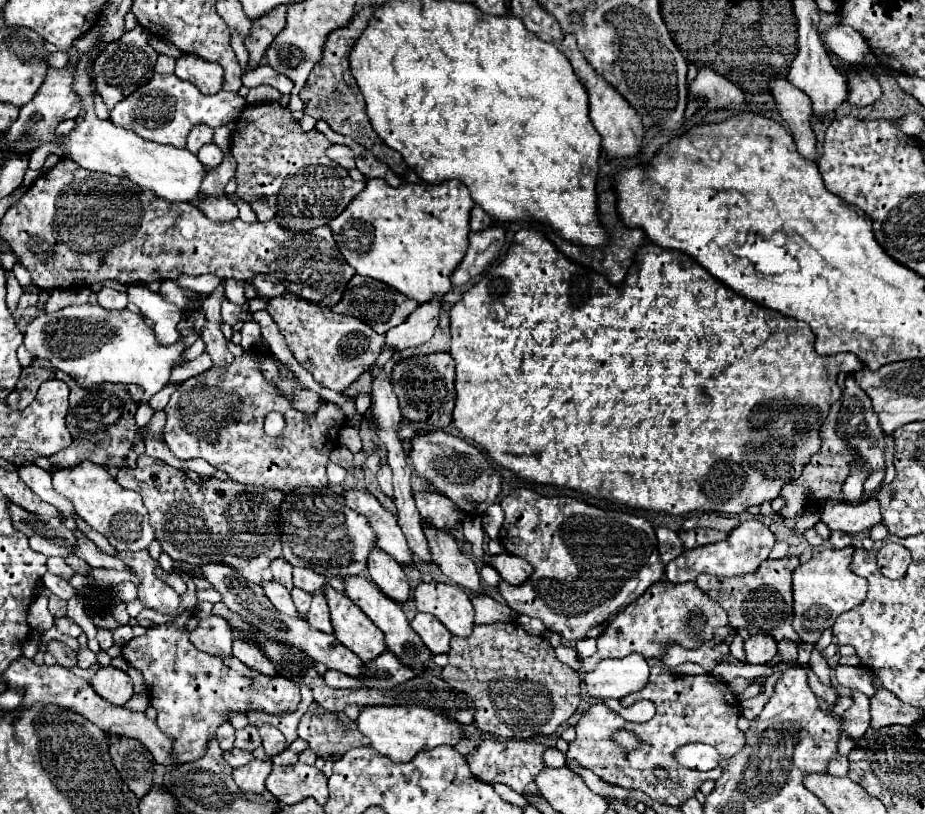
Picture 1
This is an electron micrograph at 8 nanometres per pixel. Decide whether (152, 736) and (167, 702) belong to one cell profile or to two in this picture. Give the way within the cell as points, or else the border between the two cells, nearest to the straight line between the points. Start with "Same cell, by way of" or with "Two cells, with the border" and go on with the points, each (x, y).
Two cells, with the border (156, 721), (158, 728), (161, 728), (174, 739), (172, 756), (184, 764)

